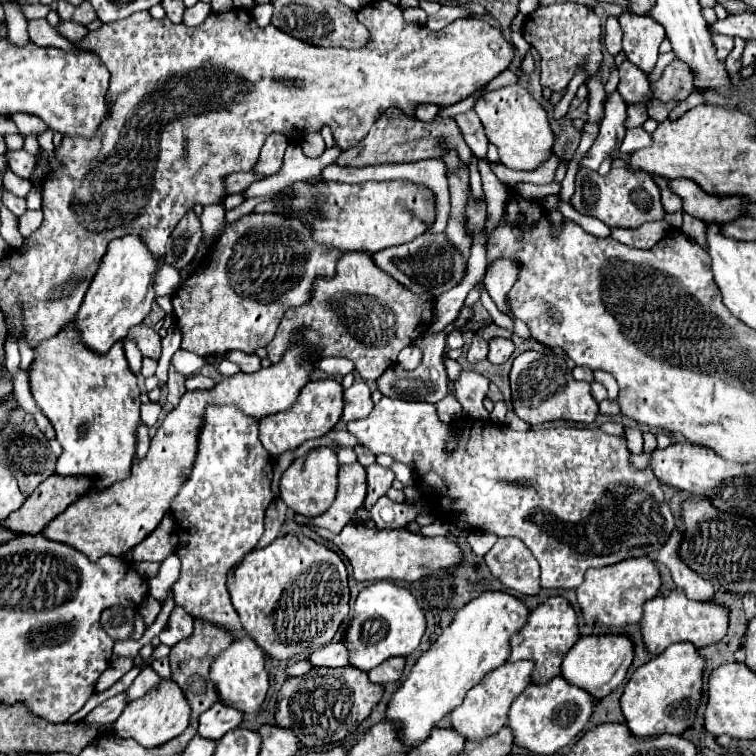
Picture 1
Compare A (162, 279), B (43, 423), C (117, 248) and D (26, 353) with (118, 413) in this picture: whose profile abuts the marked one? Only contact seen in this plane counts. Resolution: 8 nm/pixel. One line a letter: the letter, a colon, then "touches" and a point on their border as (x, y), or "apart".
A: apart
B: touches (49, 421)
C: touches (89, 346)
D: touches (32, 361)

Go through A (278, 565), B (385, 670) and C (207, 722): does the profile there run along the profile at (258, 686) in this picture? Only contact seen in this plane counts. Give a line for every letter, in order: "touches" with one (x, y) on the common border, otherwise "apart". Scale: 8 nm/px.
A: touches (257, 644)
B: apart
C: touches (233, 707)

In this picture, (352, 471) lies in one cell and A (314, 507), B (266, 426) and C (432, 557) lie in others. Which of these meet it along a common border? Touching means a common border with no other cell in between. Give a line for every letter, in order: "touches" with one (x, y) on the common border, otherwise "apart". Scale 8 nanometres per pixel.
A: touches (328, 507)
B: apart
C: touches (333, 532)

